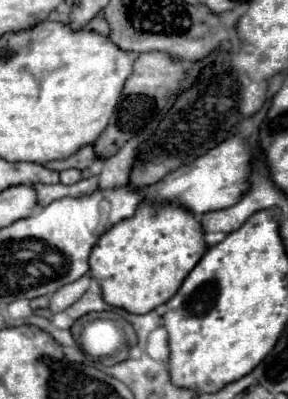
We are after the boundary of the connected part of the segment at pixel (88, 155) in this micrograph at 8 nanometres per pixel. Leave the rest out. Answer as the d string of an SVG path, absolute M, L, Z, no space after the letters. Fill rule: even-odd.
M86 145L86 147L82 147L78 153L74 153L72 157L68 157L68 159L62 159L62 161L50 161L50 163L46 163L44 167L48 167L48 169L54 169L54 171L64 171L64 169L86 169L88 165L92 165L96 161L96 155L94 155L94 149L92 149L92 145Z

